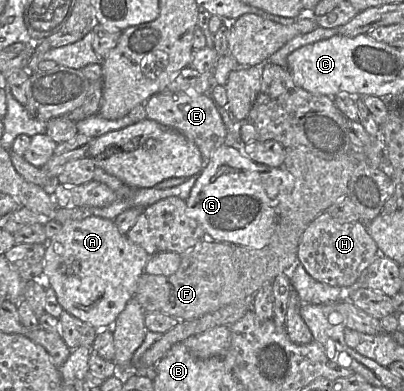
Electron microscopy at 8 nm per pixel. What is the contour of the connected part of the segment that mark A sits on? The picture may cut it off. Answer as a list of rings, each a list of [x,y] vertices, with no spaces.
[[[90,215],[89,217],[80,221],[64,222],[61,230],[51,240],[47,240],[44,256],[43,280],[46,285],[50,286],[55,291],[57,301],[65,312],[68,312],[81,321],[91,325],[96,329],[96,332],[98,332],[104,328],[112,328],[118,315],[124,310],[128,301],[134,297],[137,282],[139,277],[144,273],[143,270],[149,257],[150,256],[142,247],[133,243],[126,237],[126,235],[119,232],[113,220]]]

